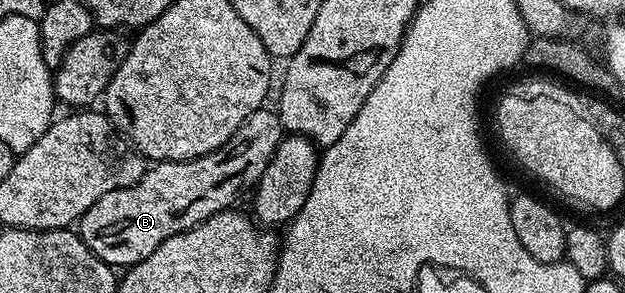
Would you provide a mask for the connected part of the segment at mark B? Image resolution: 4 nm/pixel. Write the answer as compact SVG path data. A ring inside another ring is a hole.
M260 109L254 111L248 119L213 153L205 153L196 159L185 161L169 161L168 163L155 163L148 166L147 172L132 187L125 189L113 189L101 197L86 213L79 218L77 234L83 238L85 245L101 261L105 261L116 269L126 269L145 261L161 241L169 241L177 233L185 233L193 229L201 221L213 217L218 211L228 210L231 203L243 190L254 188L259 182L261 173L265 173L265 165L273 157L277 145L285 138L283 122L274 110Z

